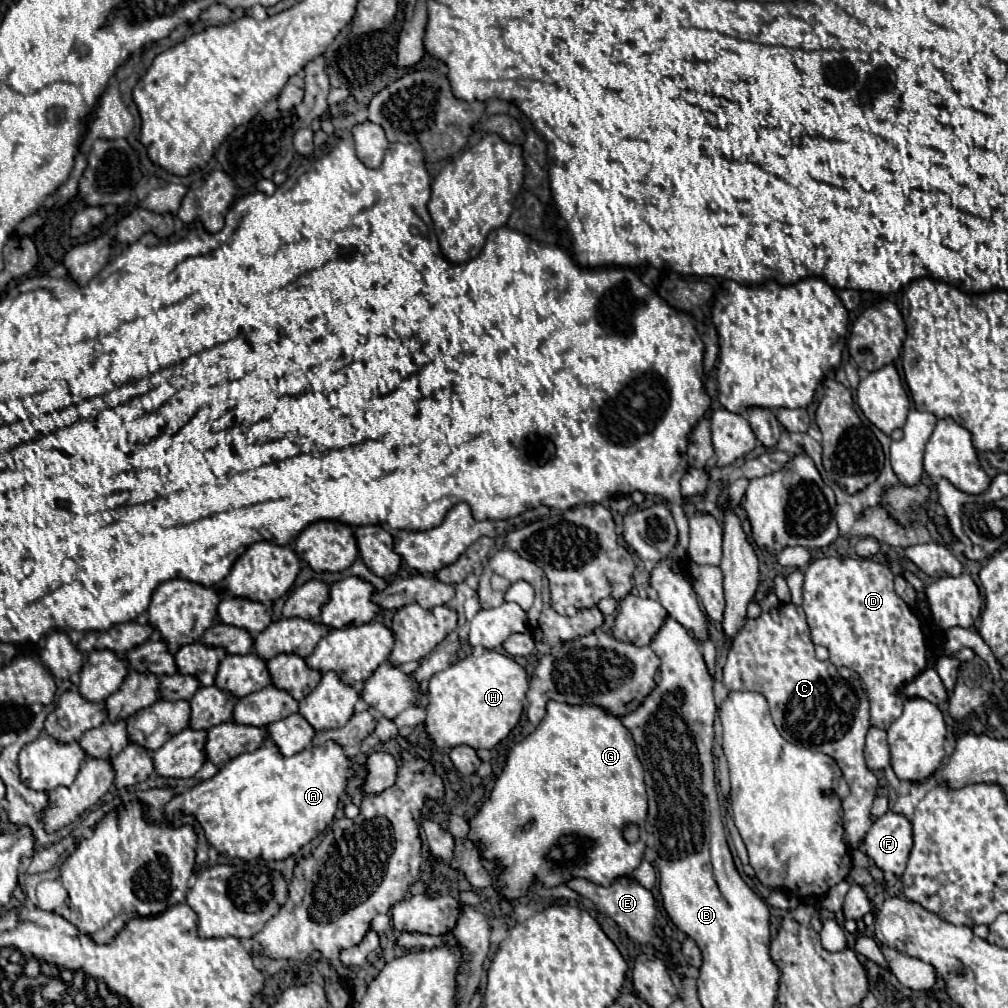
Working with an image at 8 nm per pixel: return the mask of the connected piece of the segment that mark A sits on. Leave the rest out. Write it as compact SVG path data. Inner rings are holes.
M333 741L321 747L307 747L293 757L281 757L273 743L263 743L253 753L237 755L229 765L221 765L211 779L175 795L163 813L169 821L181 813L193 815L217 853L245 861L257 857L281 861L331 825L339 797L345 793L351 775L349 757Z

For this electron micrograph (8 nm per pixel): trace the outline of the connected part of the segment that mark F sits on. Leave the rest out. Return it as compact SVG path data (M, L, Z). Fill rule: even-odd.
M885 813L867 831L867 843L863 841L863 847L879 869L901 877L913 847L911 823L903 815Z

